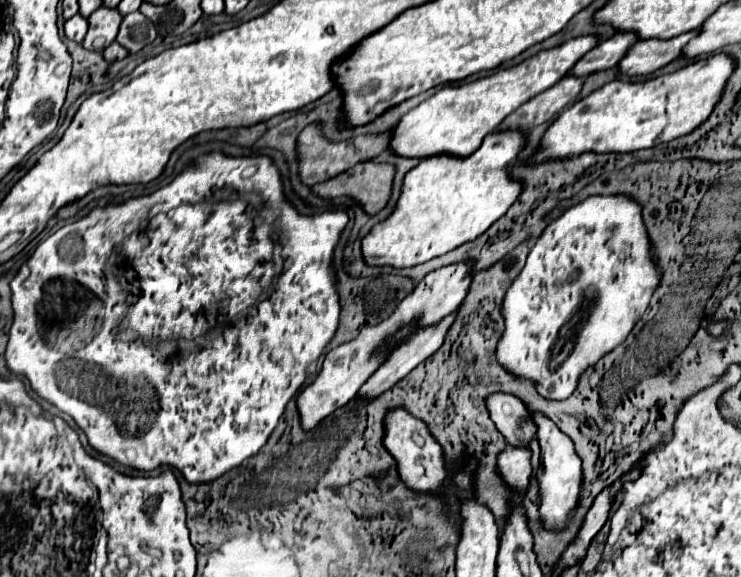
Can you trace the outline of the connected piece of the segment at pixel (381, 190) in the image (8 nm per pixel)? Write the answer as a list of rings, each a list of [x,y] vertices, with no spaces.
[[[362,161],[338,177],[314,185],[312,191],[320,197],[350,195],[364,205],[366,213],[374,215],[388,203],[394,175],[396,167],[392,163]]]

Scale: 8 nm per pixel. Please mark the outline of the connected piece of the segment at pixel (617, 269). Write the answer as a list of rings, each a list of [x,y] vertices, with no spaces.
[[[624,193],[590,195],[566,209],[536,239],[524,269],[506,291],[502,301],[504,331],[496,359],[512,377],[532,381],[546,399],[566,399],[574,393],[578,377],[630,335],[662,281],[662,269],[652,257],[654,249],[642,221],[642,205],[632,199]]]

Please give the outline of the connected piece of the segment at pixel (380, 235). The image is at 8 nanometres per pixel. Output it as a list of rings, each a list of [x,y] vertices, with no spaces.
[[[506,129],[506,131],[502,131],[502,133],[490,133],[486,139],[484,139],[484,143],[480,145],[480,149],[478,151],[474,151],[472,155],[468,155],[468,157],[456,157],[456,155],[434,155],[434,157],[426,157],[426,159],[422,159],[420,161],[420,165],[416,165],[406,177],[404,177],[404,187],[402,187],[402,195],[400,195],[400,199],[398,199],[398,203],[396,203],[396,207],[394,207],[394,211],[392,211],[392,215],[384,221],[384,223],[378,223],[364,239],[362,239],[362,251],[364,251],[364,261],[368,263],[368,265],[392,265],[392,267],[414,267],[414,265],[418,265],[418,263],[424,263],[424,261],[428,261],[428,259],[434,259],[434,257],[440,257],[440,255],[444,255],[444,253],[448,253],[448,251],[452,251],[452,249],[456,249],[458,245],[462,245],[462,243],[466,243],[466,241],[474,241],[476,237],[480,237],[494,221],[498,221],[504,213],[506,213],[506,209],[522,195],[522,189],[524,189],[524,185],[520,183],[520,181],[516,181],[514,177],[510,177],[510,167],[512,167],[512,163],[516,161],[516,157],[518,157],[518,153],[526,147],[526,133],[522,133],[522,131],[518,131],[518,129]]]

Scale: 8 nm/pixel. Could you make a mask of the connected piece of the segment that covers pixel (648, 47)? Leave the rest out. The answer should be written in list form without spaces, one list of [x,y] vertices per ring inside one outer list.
[[[700,31],[682,33],[682,37],[674,37],[670,41],[638,41],[626,57],[620,61],[622,77],[634,77],[634,75],[650,75],[656,69],[668,65],[670,61],[678,59],[682,55],[682,49],[690,39],[694,39]]]

